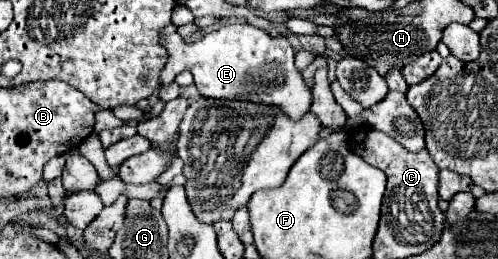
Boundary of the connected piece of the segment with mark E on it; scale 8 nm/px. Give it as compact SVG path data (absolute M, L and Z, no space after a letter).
M170 24L170 26L166 26L166 30L162 30L162 46L168 50L170 58L160 74L160 84L170 84L170 82L174 82L176 74L180 74L182 70L190 70L194 76L194 84L198 86L198 92L206 98L272 104L272 106L278 106L290 120L302 118L304 114L308 114L308 110L312 106L310 86L304 82L304 76L294 66L294 50L286 36L274 38L268 32L254 28L254 26L222 26L222 28L206 34L202 40L198 40L194 44L186 44L176 34L176 26Z

